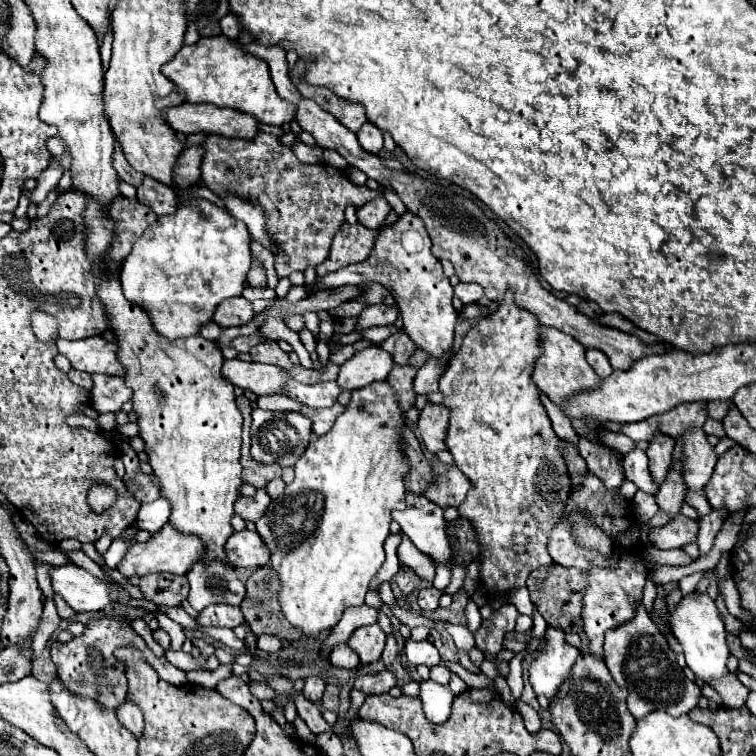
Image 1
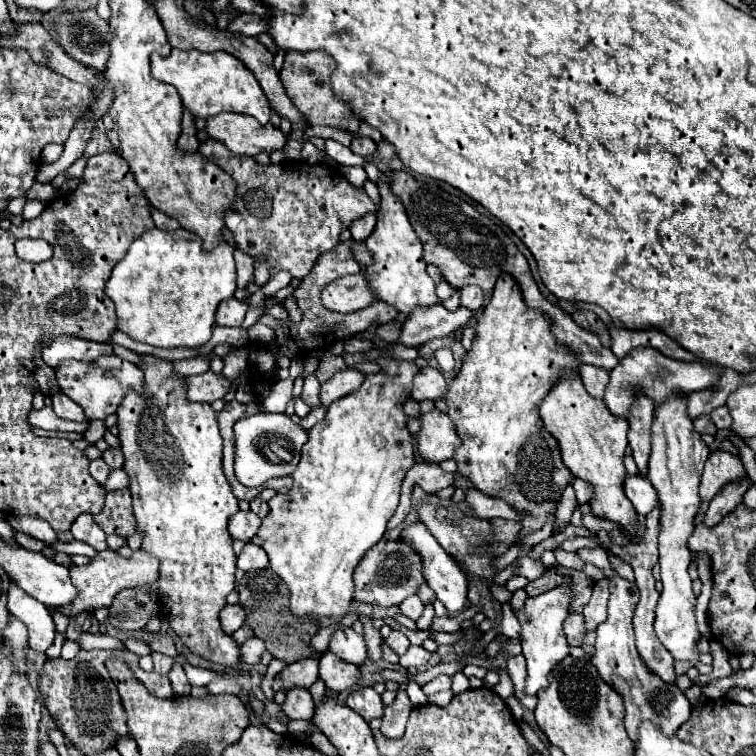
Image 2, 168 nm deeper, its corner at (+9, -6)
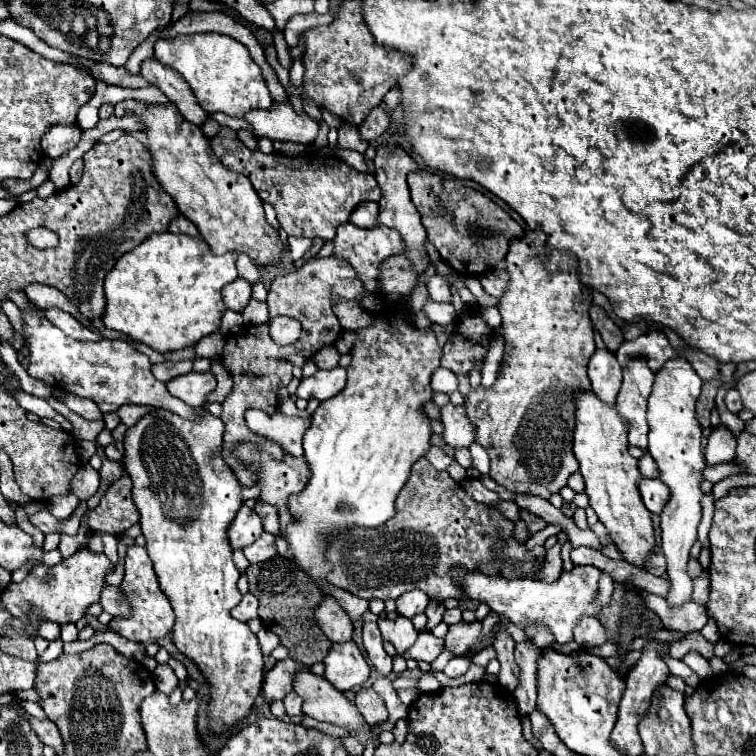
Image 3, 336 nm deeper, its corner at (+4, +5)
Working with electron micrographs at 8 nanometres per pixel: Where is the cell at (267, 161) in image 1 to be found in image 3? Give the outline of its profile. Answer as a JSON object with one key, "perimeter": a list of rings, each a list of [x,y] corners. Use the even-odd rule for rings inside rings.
{"perimeter":[[[222,126],[220,132],[210,138],[214,154],[230,170],[242,172],[254,186],[262,202],[274,206],[280,226],[288,236],[304,238],[322,238],[332,240],[336,228],[348,222],[354,208],[362,202],[378,202],[380,188],[372,174],[364,174],[348,166],[344,160],[328,154],[304,154],[304,156],[280,156],[280,154],[262,154],[248,150],[242,140],[236,136],[236,130]]]}

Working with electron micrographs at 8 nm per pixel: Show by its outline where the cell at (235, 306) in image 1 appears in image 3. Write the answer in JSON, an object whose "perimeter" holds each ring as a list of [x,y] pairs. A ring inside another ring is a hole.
{"perimeter":[[[236,278],[226,288],[222,288],[222,298],[228,310],[242,312],[252,298],[252,286],[244,278]]]}

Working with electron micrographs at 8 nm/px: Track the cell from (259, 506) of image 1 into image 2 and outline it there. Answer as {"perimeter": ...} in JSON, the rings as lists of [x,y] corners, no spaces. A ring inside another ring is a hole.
{"perimeter":[[[237,511],[231,519],[229,519],[229,533],[233,539],[239,539],[243,543],[249,543],[257,531],[259,531],[259,525],[261,525],[261,519],[253,513],[253,511]]]}

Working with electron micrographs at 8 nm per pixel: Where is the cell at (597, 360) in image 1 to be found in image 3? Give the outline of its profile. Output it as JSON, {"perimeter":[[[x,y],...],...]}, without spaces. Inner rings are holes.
{"perimeter":[[[610,350],[594,352],[594,356],[588,362],[588,378],[592,382],[594,394],[602,402],[614,404],[622,384],[622,368]]]}

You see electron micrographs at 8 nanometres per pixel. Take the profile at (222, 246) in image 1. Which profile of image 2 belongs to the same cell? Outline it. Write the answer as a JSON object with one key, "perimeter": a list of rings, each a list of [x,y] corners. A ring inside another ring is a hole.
{"perimeter":[[[151,229],[133,241],[127,255],[113,267],[113,273],[105,285],[105,295],[115,303],[117,329],[129,335],[133,341],[141,341],[153,347],[201,347],[211,339],[215,325],[215,309],[223,299],[233,297],[237,289],[237,273],[233,261],[233,247],[221,241],[213,251],[203,251],[201,239],[187,231],[161,231]]]}

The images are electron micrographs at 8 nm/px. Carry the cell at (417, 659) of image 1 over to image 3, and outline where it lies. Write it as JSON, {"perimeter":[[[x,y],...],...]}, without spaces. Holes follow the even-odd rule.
{"perimeter":[[[420,632],[418,640],[406,650],[406,658],[414,658],[414,660],[424,660],[424,662],[432,662],[440,652],[444,650],[444,640],[432,636],[430,632]]]}

